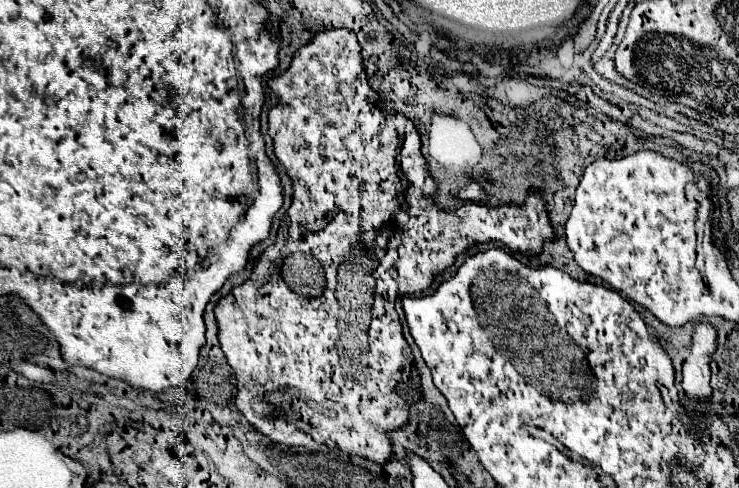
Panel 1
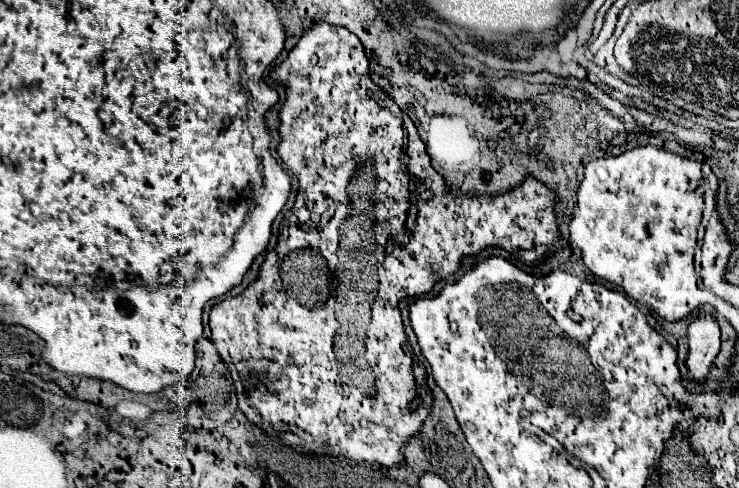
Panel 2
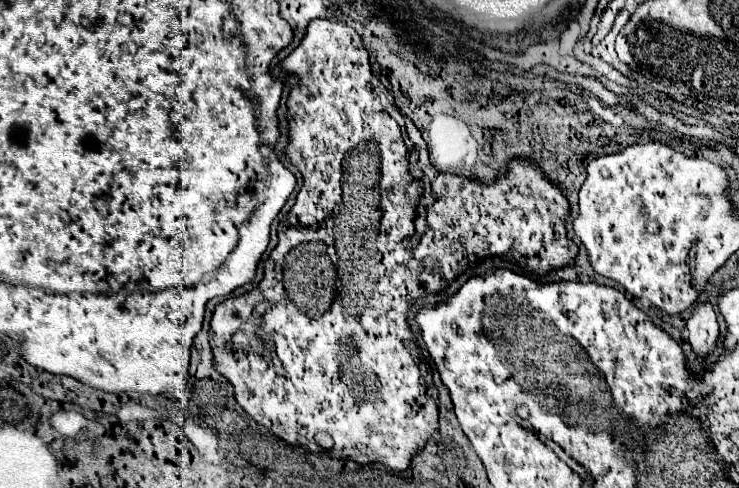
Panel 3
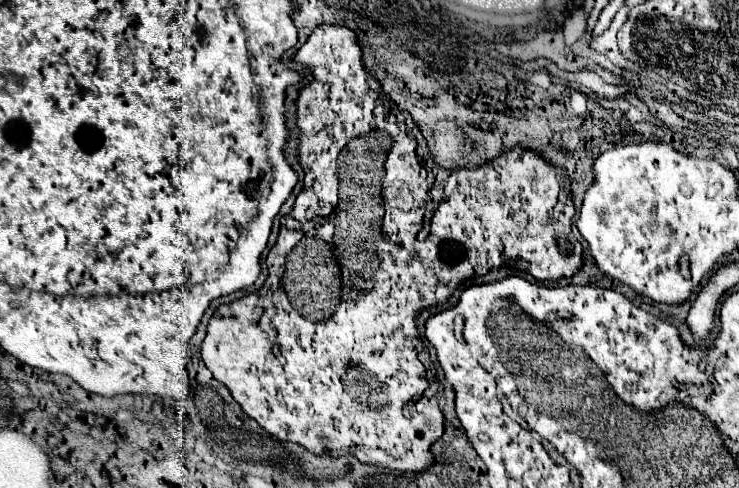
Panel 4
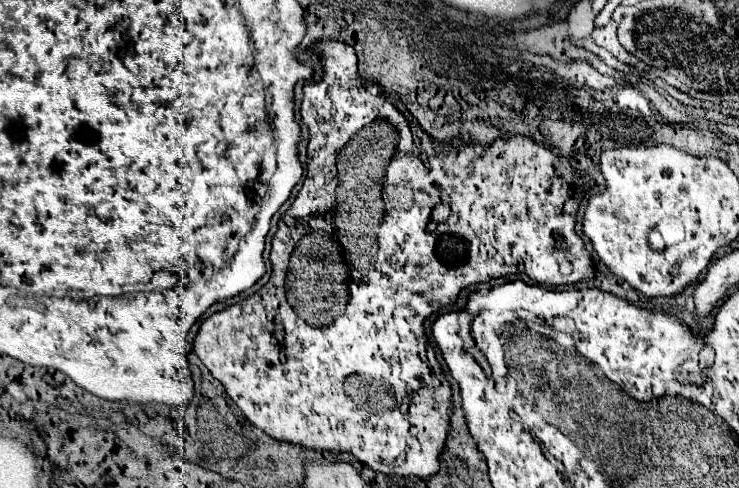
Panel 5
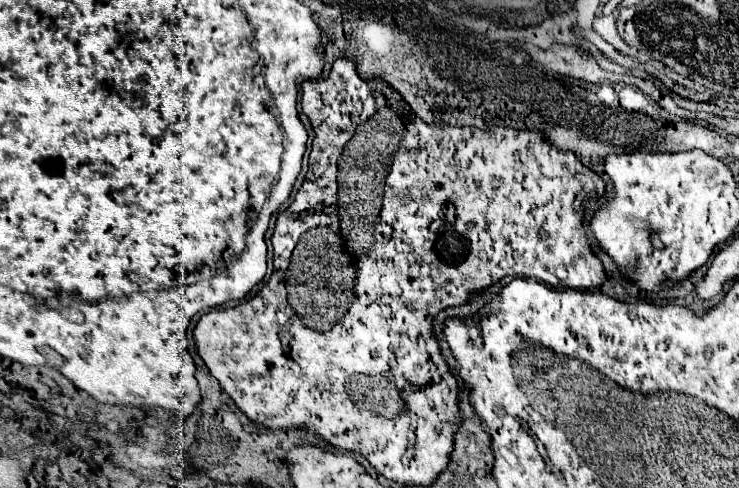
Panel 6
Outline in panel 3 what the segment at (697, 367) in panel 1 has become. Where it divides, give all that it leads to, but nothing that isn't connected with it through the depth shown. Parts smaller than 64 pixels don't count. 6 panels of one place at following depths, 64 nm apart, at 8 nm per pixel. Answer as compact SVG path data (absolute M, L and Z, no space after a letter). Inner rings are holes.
M698 302L692 316L688 318L686 328L688 328L688 340L696 356L706 358L716 348L716 340L718 340L718 324L712 304Z

